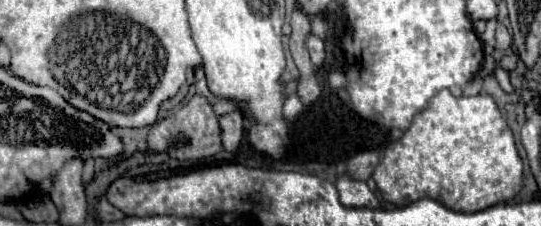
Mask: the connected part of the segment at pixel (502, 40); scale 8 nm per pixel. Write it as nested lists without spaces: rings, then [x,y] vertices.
[[[497,24],[497,46],[499,52],[507,52],[511,48],[511,34],[503,24]]]

